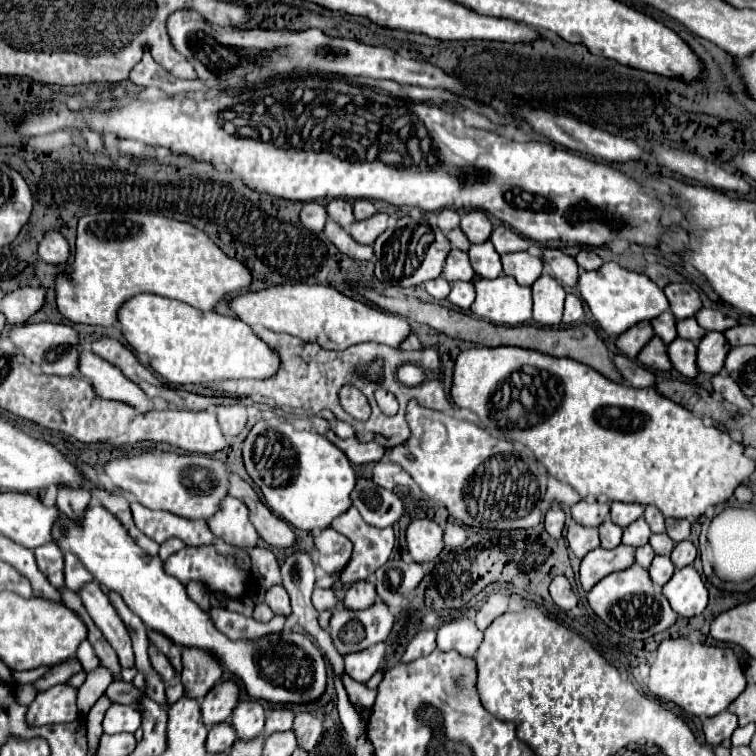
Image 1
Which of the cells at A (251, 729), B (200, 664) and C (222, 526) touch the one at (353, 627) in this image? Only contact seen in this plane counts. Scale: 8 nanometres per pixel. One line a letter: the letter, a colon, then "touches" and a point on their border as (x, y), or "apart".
A: apart
B: apart
C: apart

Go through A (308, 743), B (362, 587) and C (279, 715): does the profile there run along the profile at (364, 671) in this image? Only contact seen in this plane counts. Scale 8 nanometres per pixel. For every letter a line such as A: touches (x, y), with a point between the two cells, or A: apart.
A: apart
B: apart
C: apart

